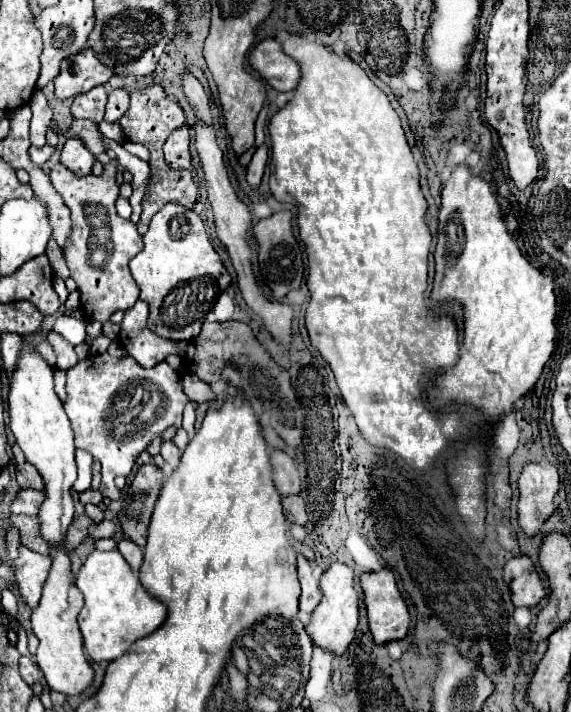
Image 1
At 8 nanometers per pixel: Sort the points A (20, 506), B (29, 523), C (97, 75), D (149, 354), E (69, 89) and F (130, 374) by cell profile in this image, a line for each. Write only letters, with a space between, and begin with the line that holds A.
A
B
C E
D
F

